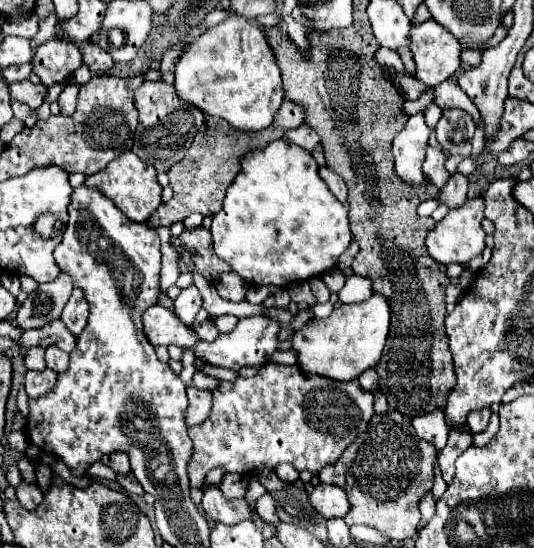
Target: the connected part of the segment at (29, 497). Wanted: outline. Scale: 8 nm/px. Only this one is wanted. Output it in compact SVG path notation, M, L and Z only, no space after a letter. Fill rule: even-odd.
M22 482L20 488L16 488L16 496L18 496L18 502L22 508L26 510L36 510L40 506L40 502L44 500L44 494L38 486L32 486L28 482Z

